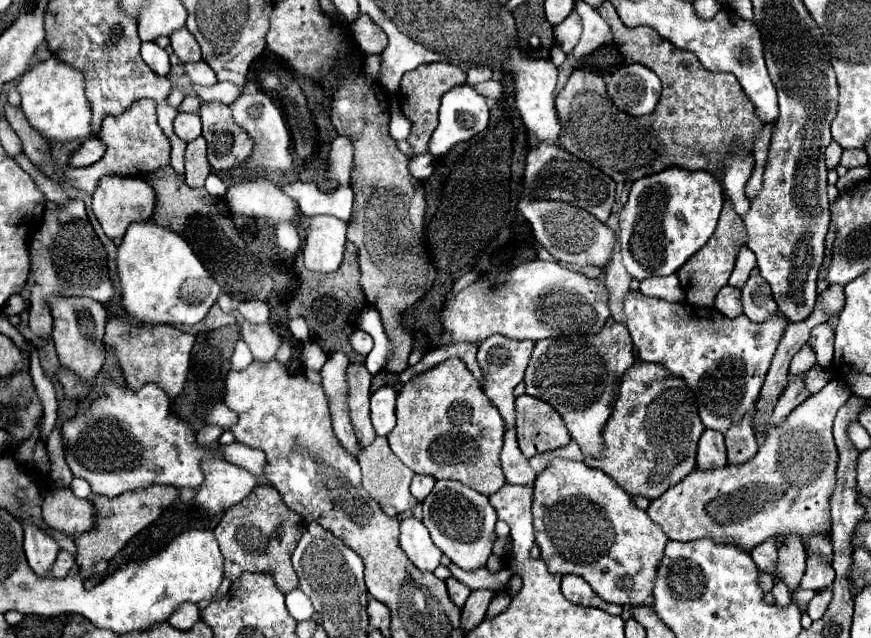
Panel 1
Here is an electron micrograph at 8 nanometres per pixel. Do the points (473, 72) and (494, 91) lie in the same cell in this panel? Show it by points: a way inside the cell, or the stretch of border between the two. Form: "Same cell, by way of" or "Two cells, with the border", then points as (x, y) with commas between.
Two cells, with the border (473, 86), (489, 81), (490, 79), (493, 79), (495, 76)

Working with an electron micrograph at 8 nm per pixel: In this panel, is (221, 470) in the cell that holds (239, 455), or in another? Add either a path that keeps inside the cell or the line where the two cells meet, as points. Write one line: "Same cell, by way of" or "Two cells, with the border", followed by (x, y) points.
Two cells, with the border (223, 458), (255, 475), (257, 484)

